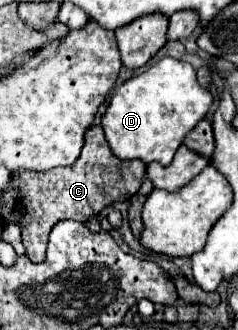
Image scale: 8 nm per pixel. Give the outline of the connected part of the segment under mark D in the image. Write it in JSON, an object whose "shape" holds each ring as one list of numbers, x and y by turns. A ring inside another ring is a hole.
{"shape":[[163,58,115,90,109,108,101,118,101,128,113,156,119,160,141,158,145,166,151,162,169,166,187,132,205,118,211,104,213,96,209,90,199,86,191,64,175,58]]}

